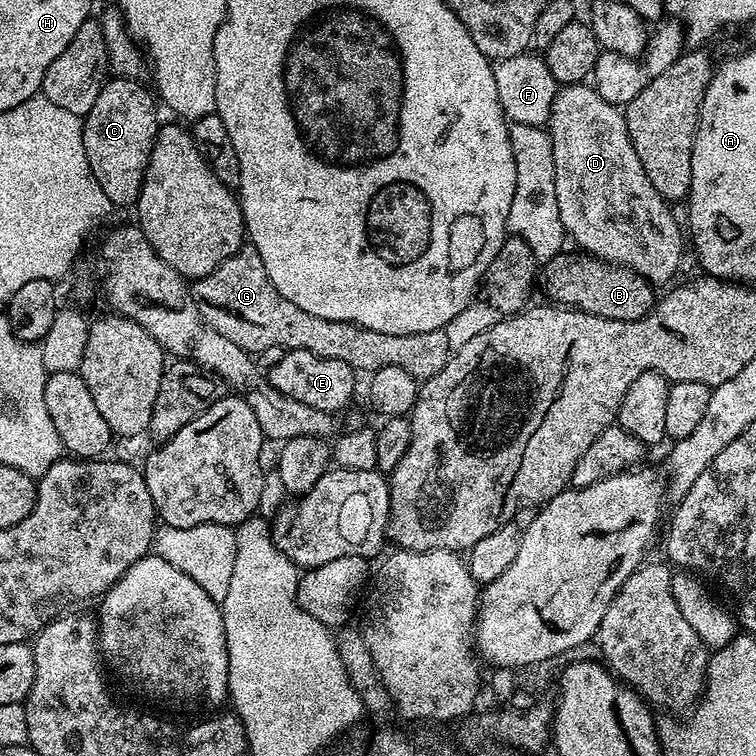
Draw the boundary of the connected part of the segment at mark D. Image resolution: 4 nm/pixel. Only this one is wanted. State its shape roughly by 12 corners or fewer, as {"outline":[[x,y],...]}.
{"outline":[[565,84],[546,128],[562,226],[653,286],[686,232],[623,111]]}

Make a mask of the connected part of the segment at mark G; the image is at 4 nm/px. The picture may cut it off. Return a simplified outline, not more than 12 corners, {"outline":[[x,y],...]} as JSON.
{"outline":[[251,246],[191,290],[204,321],[266,346],[416,381],[454,352],[442,328],[382,334],[298,310]]}

